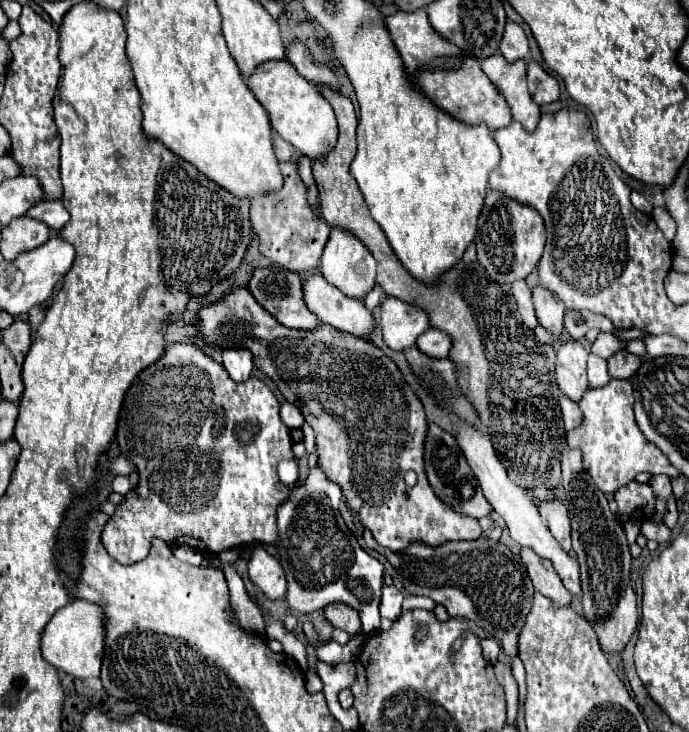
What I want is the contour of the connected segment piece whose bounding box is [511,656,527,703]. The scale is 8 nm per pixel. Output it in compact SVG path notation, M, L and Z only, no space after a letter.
M518 656L511 659L513 676L518 684L519 702L523 703L527 694L525 668Z

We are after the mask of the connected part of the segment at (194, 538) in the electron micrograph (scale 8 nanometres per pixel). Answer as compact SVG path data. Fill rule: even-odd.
M169 344L163 358L159 358L155 364L151 364L147 370L143 370L139 374L139 378L131 384L123 410L121 410L121 418L119 418L119 428L117 428L117 442L123 450L123 454L129 458L129 462L137 468L139 472L139 484L135 492L127 494L127 500L123 504L117 506L115 514L111 516L111 520L107 522L105 530L103 530L103 546L107 548L107 552L119 562L119 564L135 564L139 560L143 560L149 554L149 546L153 538L161 538L167 544L187 544L195 550L203 550L203 552L221 552L225 548L237 548L237 546L247 546L247 544L271 544L277 540L277 508L289 500L291 496L291 486L283 486L281 490L277 488L279 484L279 476L277 476L277 464L281 460L295 460L293 456L293 440L291 440L291 430L285 426L285 422L279 416L279 400L277 396L271 392L271 388L257 380L257 378L249 378L247 382L233 382L227 374L227 370L215 362L213 358L205 356L201 348L193 346L193 344Z

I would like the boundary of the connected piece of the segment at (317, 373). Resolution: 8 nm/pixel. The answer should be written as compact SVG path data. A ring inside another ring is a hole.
M235 286L233 292L217 304L201 308L197 326L199 336L203 336L207 344L219 348L245 346L247 350L251 350L255 366L277 384L281 394L291 404L297 402L305 420L315 430L319 466L331 480L335 480L343 488L347 504L357 512L361 524L373 532L373 538L379 546L401 552L411 542L441 546L445 542L477 540L481 536L481 526L477 520L457 514L433 494L433 488L425 478L423 464L425 430L429 424L423 412L423 404L407 386L393 360L387 358L377 346L353 334L335 330L327 324L321 324L313 332L281 326L267 310L257 304L253 294L241 286ZM407 470L413 470L417 474L417 484L413 486L413 490L409 490L409 498L405 498L405 490L397 490L397 476L405 476Z

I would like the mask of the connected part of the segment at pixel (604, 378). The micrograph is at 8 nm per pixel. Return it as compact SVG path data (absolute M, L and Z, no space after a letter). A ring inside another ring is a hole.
M589 354L587 372L589 372L589 386L591 388L605 386L611 380L611 376L607 374L607 360L605 358L599 358L595 354Z

